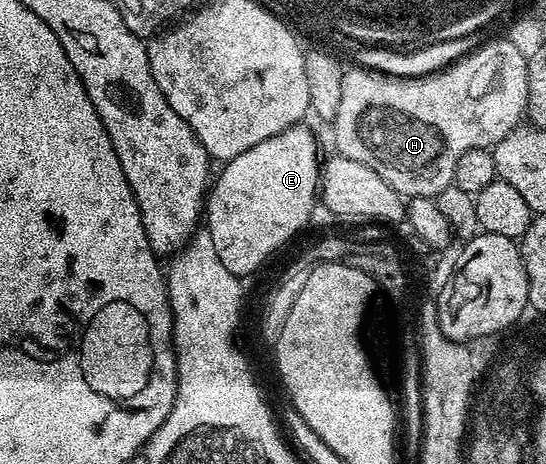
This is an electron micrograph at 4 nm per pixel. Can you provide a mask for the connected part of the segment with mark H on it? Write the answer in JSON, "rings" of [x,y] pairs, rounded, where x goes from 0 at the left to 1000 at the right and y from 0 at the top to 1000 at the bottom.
{"rings":[[[901,86],[881,93],[877,101],[866,106],[855,121],[848,121],[830,131],[821,144],[808,147],[804,153],[791,155],[773,164],[716,164],[705,155],[692,155],[679,144],[656,147],[645,142],[630,157],[626,172],[626,220],[619,220],[619,246],[612,261],[615,274],[615,321],[621,334],[641,341],[648,349],[663,349],[663,358],[678,358],[700,381],[701,388],[718,403],[725,414],[742,427],[756,422],[789,422],[797,427],[806,412],[817,409],[832,397],[835,384],[835,360],[839,341],[853,332],[859,319],[890,319],[899,321],[927,289],[934,289],[962,256],[969,239],[967,228],[967,134],[962,114],[952,114],[941,97],[930,86]]]}

